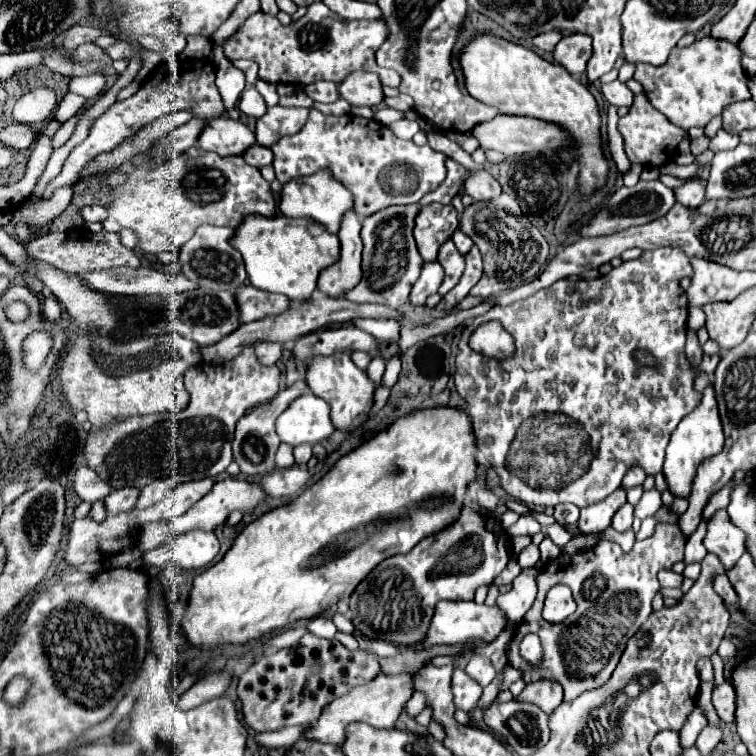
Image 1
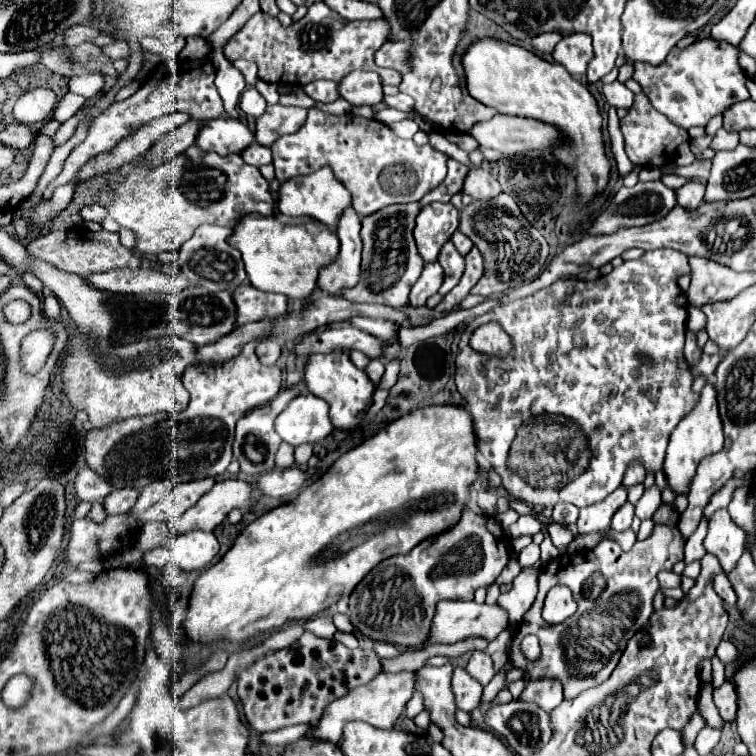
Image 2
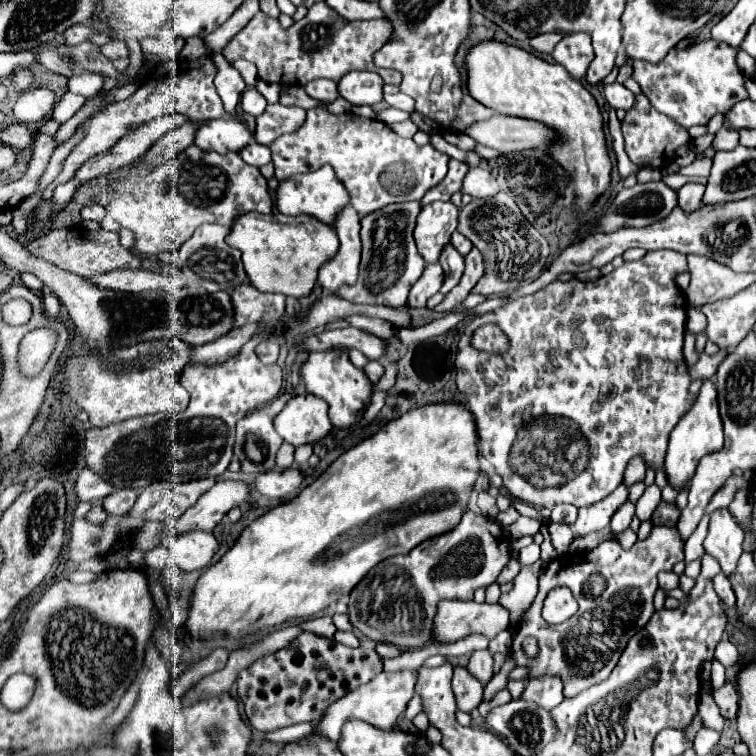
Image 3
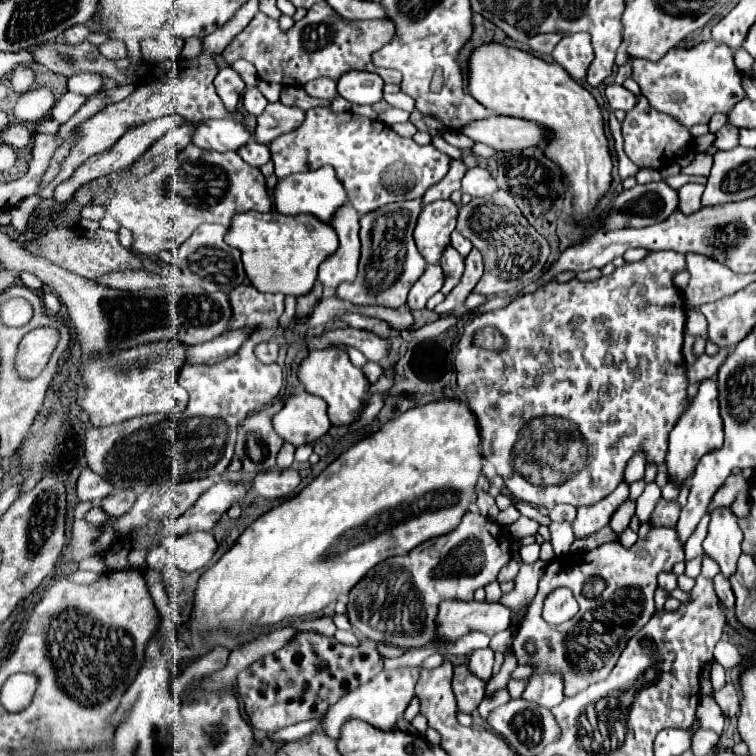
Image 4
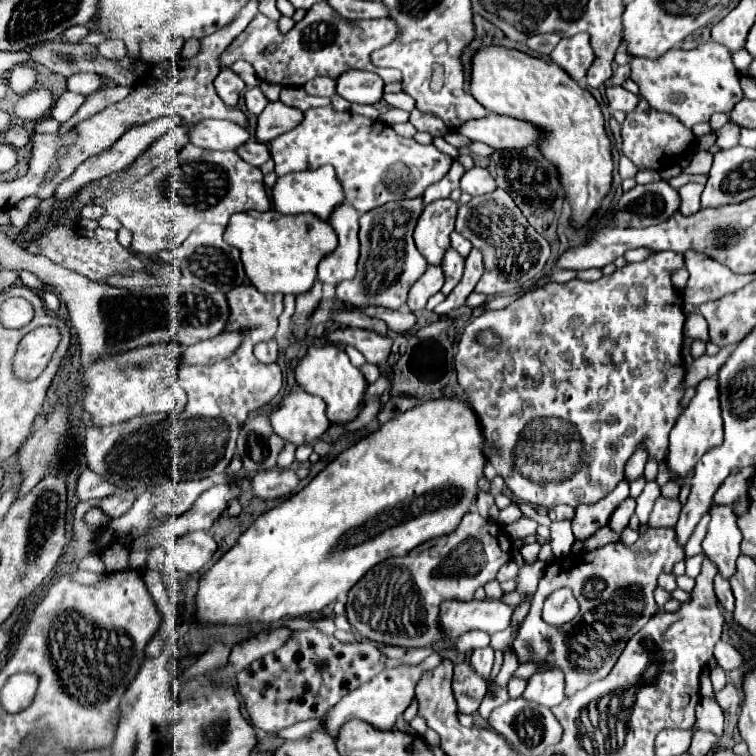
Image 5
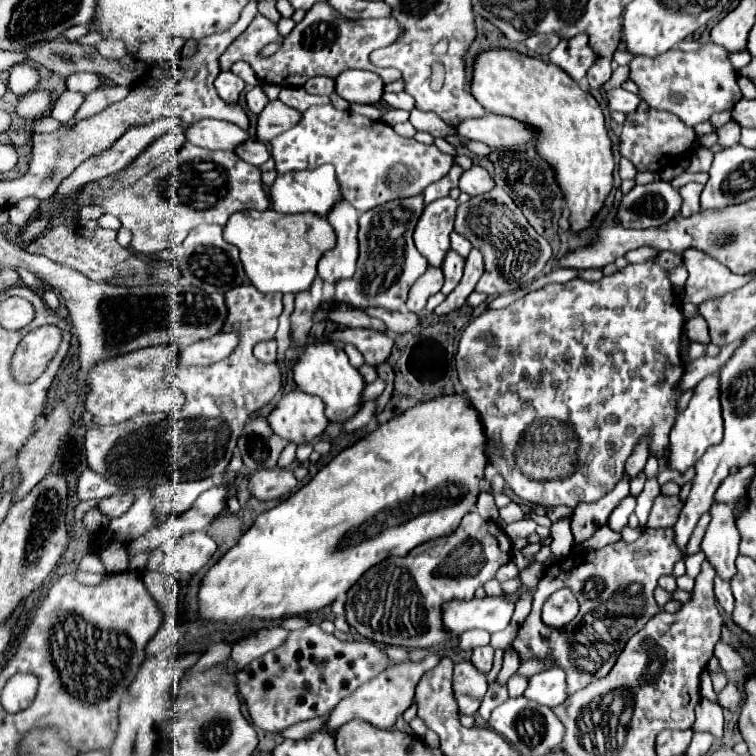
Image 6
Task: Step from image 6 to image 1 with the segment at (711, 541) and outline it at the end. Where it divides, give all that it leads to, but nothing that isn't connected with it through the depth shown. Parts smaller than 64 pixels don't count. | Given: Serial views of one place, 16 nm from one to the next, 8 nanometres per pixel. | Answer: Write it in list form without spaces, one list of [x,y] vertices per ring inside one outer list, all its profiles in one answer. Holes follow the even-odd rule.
[[[718,510],[710,520],[708,520],[708,532],[704,536],[704,546],[708,552],[716,554],[726,570],[730,570],[738,558],[746,552],[744,546],[746,534],[732,524],[730,516],[726,510]]]

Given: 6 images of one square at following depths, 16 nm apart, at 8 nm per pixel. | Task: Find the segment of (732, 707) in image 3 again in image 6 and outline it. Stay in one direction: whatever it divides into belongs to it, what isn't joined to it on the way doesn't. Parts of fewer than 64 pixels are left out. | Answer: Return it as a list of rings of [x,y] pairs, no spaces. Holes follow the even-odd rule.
[[[726,684],[726,688],[716,696],[718,696],[718,704],[730,712],[736,712],[738,704],[742,702],[742,692],[734,684]]]

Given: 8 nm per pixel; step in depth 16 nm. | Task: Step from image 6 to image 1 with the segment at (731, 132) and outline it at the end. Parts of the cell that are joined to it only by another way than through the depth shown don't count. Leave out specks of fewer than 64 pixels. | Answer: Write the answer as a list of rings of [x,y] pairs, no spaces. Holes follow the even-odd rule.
[[[718,130],[718,134],[710,140],[710,150],[712,152],[720,152],[720,150],[732,150],[732,148],[736,148],[738,146],[738,136],[736,134],[730,134],[730,132],[726,132],[726,130]]]

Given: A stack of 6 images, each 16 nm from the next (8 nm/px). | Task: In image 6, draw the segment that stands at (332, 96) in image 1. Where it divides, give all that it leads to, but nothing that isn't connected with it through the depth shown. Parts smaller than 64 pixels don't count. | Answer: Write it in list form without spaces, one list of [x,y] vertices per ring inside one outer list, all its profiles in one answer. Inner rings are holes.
[[[316,76],[316,78],[312,78],[310,82],[306,82],[304,84],[304,90],[308,92],[308,94],[318,94],[318,96],[332,96],[334,94],[334,80],[332,78],[326,78],[326,76]]]

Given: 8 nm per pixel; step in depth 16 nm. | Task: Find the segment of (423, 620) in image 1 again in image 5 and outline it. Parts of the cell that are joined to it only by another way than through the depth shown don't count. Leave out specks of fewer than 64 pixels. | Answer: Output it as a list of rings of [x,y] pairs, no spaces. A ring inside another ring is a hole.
[[[468,512],[452,534],[432,538],[432,540],[416,546],[404,558],[398,558],[398,562],[396,562],[396,558],[388,558],[388,560],[376,564],[372,570],[368,570],[348,594],[348,604],[346,604],[348,622],[364,638],[374,640],[378,644],[392,644],[392,646],[404,646],[404,648],[440,646],[446,642],[438,630],[440,602],[472,600],[476,588],[494,580],[498,570],[510,560],[510,554],[508,554],[510,550],[512,550],[512,542],[504,534],[502,526],[498,526],[494,520],[482,518],[476,512]]]

